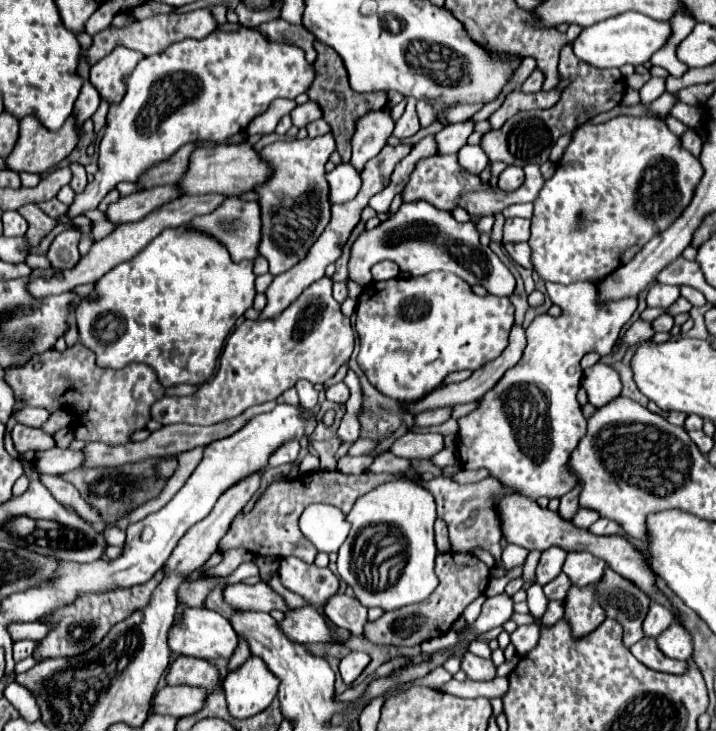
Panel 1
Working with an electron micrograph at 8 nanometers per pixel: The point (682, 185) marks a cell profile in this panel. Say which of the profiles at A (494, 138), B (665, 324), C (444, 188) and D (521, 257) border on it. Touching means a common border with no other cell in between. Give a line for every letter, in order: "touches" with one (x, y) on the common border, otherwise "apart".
A: touches (579, 126)
B: apart
C: touches (539, 192)
D: touches (529, 254)

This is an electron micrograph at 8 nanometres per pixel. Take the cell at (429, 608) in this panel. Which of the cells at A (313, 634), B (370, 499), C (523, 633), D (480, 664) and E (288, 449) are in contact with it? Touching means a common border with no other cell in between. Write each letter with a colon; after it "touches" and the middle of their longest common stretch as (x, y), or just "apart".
A: apart
B: touches (427, 596)
C: apart
D: apart
E: apart

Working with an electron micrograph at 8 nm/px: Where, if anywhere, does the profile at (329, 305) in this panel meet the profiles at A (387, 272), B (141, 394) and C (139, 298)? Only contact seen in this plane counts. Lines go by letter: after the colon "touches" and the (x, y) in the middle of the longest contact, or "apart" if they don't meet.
A: apart
B: touches (152, 405)
C: touches (218, 358)

